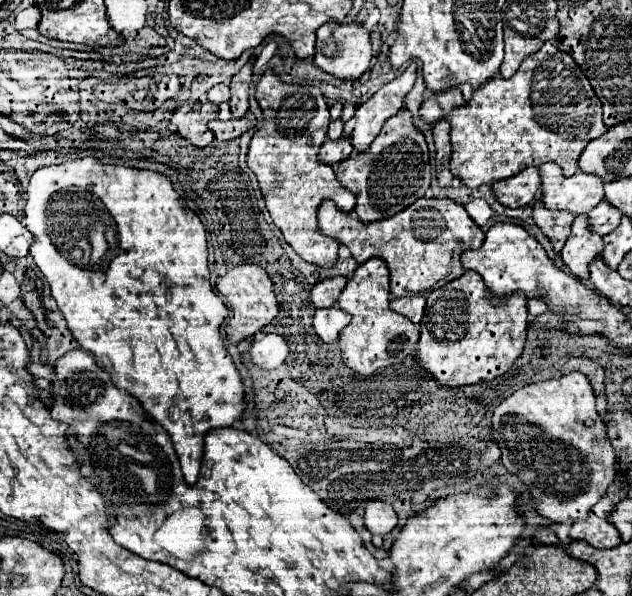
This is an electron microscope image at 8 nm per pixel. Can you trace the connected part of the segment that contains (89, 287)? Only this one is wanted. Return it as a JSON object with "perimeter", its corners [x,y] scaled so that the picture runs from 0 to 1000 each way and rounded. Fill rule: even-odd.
{"perimeter":[[[149,262],[101,268],[98,275],[70,279],[60,282],[51,292],[51,332],[41,336],[38,349],[38,379],[57,396],[57,406],[47,413],[47,426],[63,450],[63,456],[73,463],[82,497],[92,507],[92,517],[98,520],[108,550],[114,564],[123,570],[123,577],[133,587],[142,587],[152,597],[155,614],[161,614],[174,631],[180,648],[206,658],[222,671],[228,688],[259,715],[259,721],[269,728],[275,742],[275,755],[285,768],[291,805],[310,809],[316,792],[316,768],[320,768],[320,748],[326,721],[335,721],[342,715],[367,715],[370,705],[377,705],[386,691],[386,651],[380,641],[380,628],[361,597],[354,574],[348,570],[348,547],[354,534],[361,530],[358,510],[348,503],[345,493],[339,493],[332,473],[329,473],[329,423],[326,423],[326,386],[313,366],[310,356],[297,352],[291,346],[288,329],[275,319],[272,302],[263,292],[241,289],[241,285],[218,285],[218,282],[196,282],[180,275],[161,275]],[[108,326],[142,326],[149,329],[142,339],[136,332],[104,332]]]}

